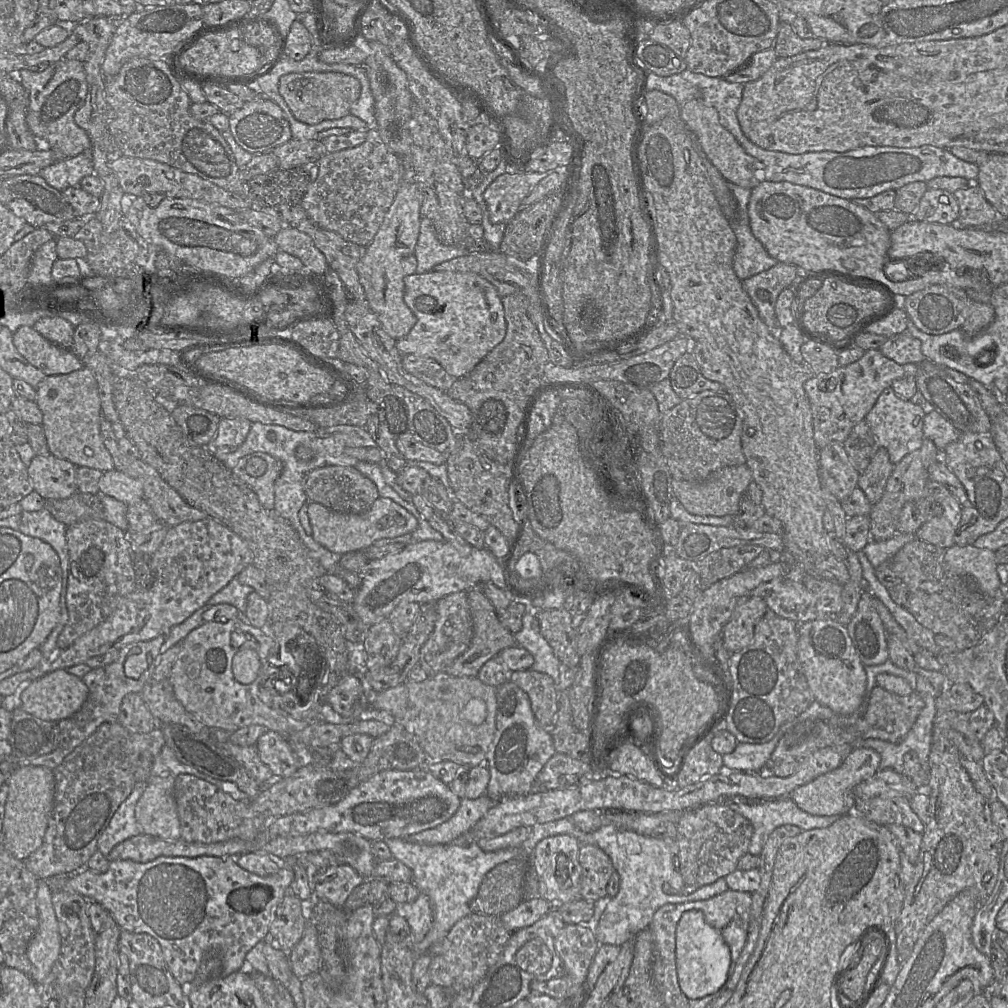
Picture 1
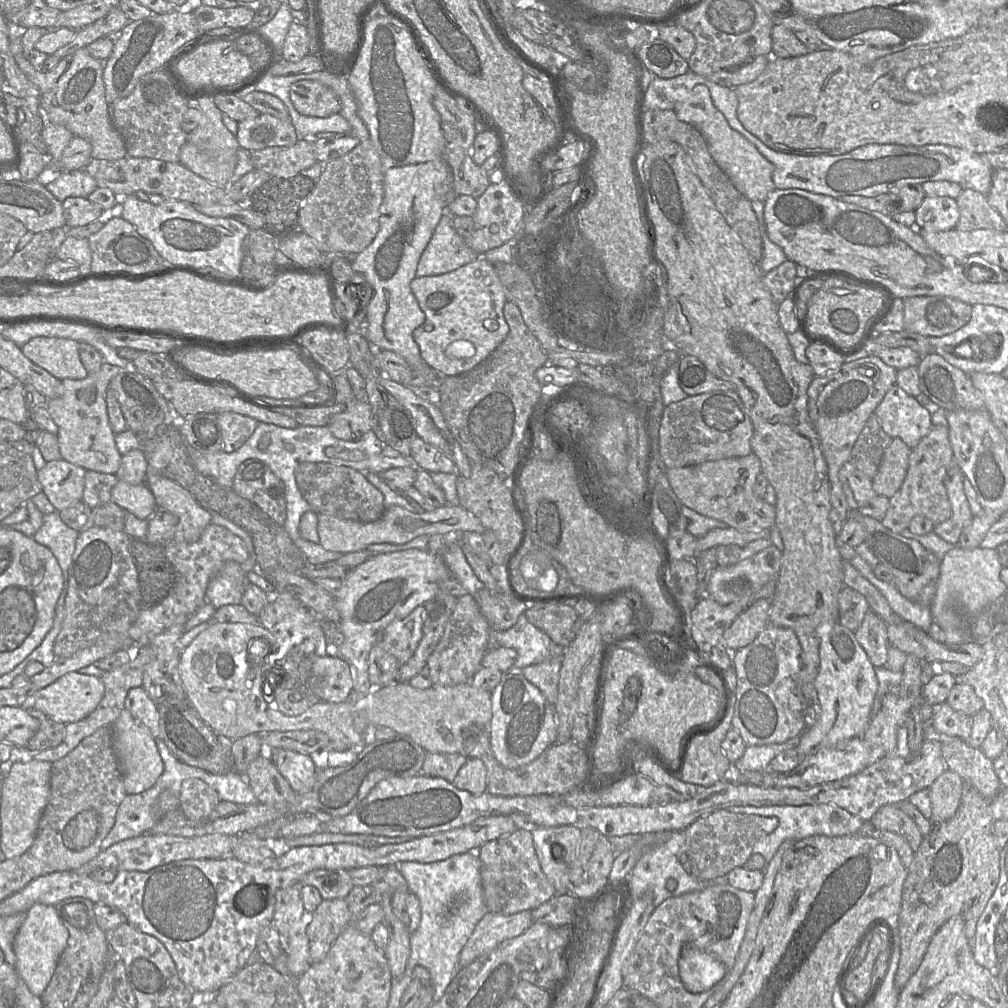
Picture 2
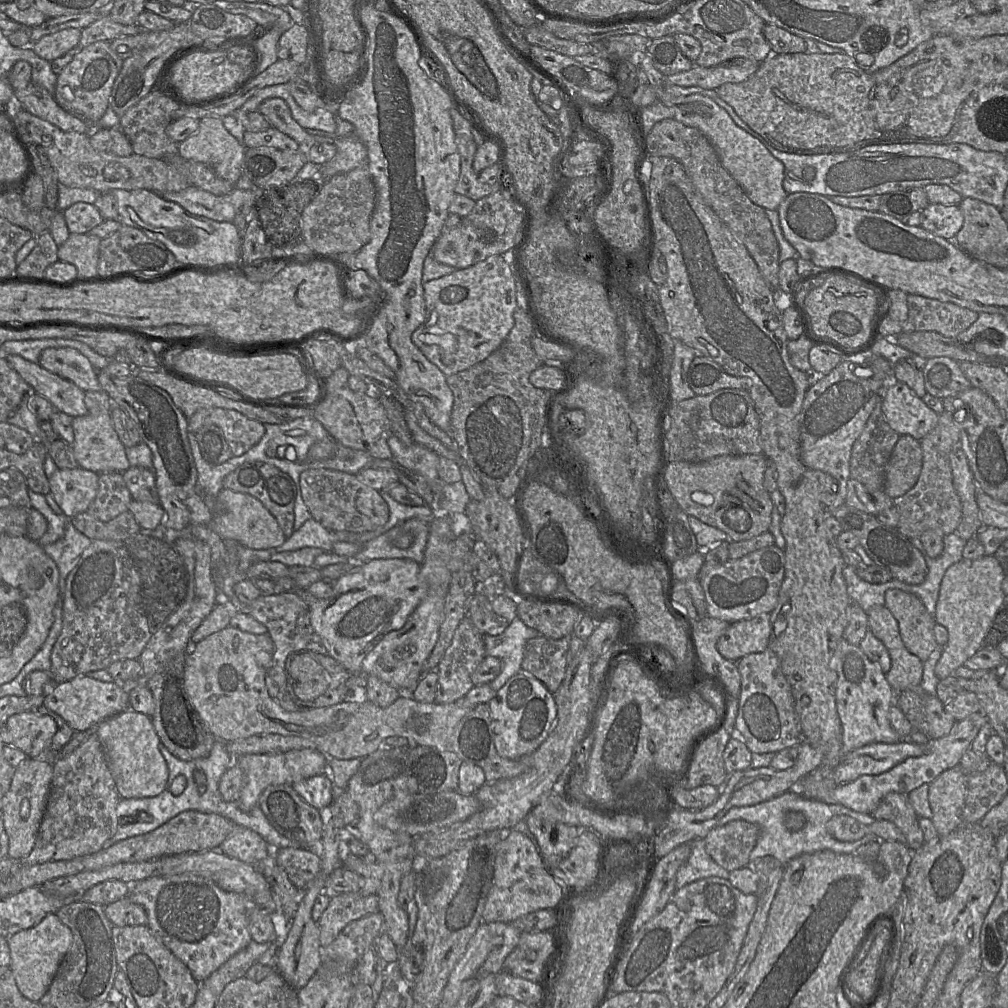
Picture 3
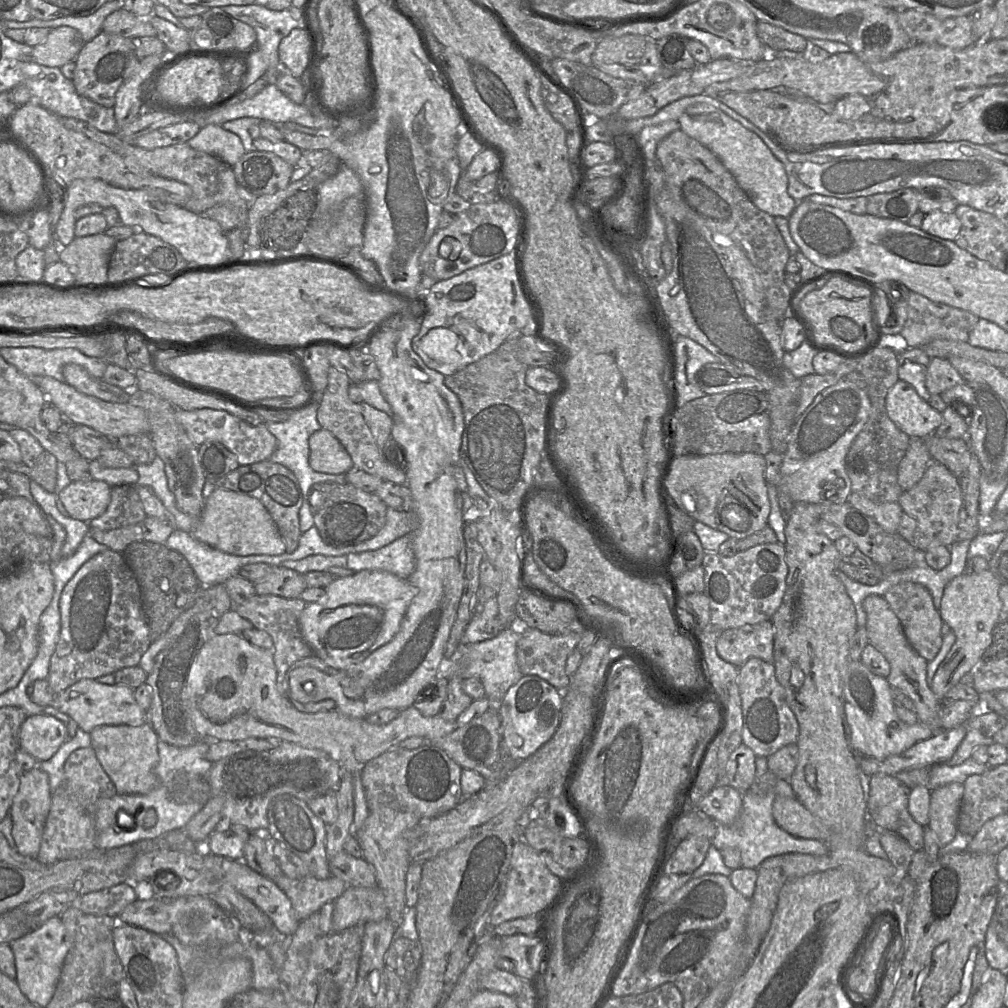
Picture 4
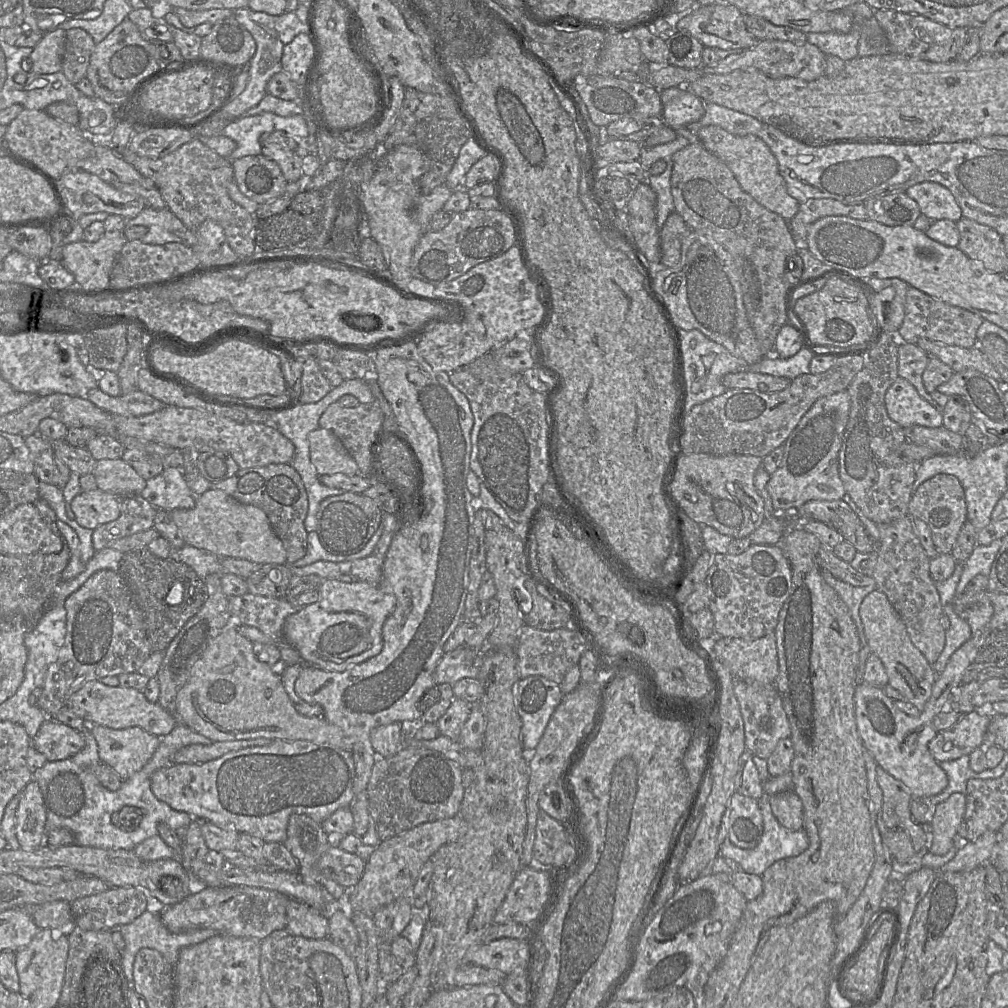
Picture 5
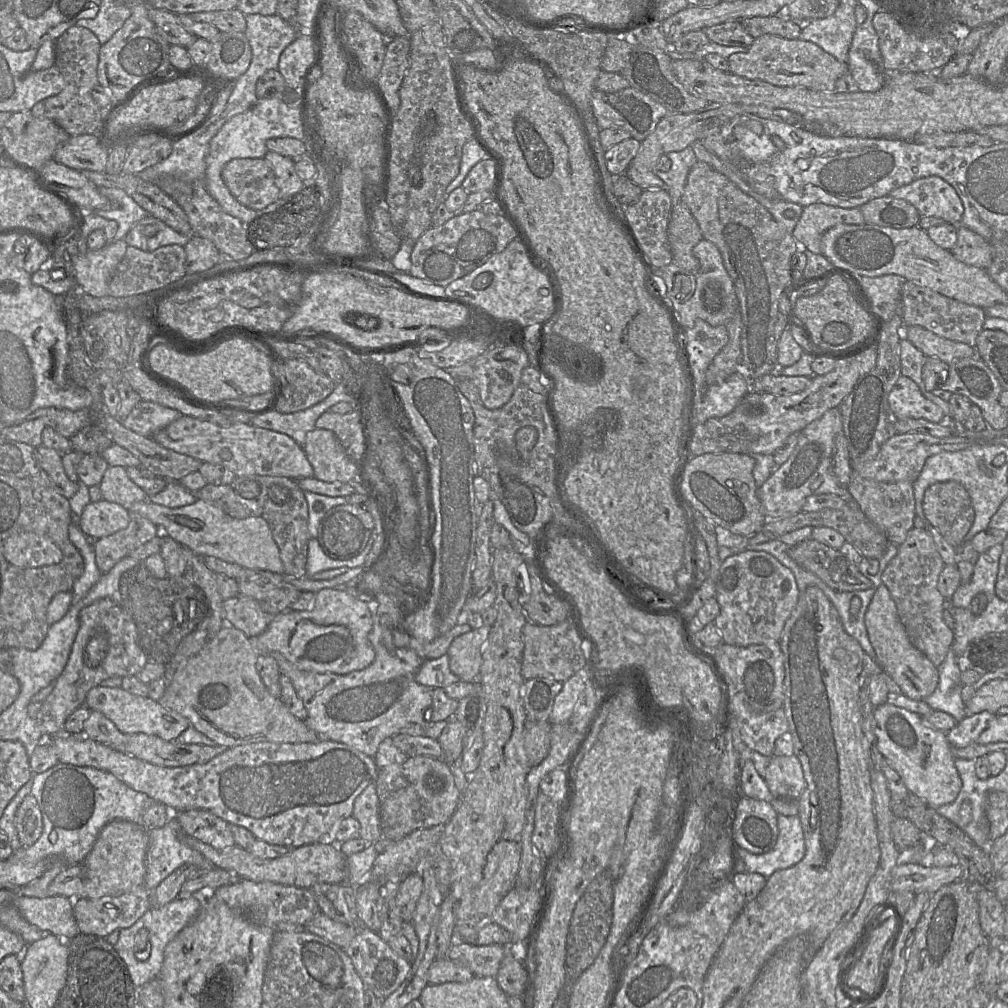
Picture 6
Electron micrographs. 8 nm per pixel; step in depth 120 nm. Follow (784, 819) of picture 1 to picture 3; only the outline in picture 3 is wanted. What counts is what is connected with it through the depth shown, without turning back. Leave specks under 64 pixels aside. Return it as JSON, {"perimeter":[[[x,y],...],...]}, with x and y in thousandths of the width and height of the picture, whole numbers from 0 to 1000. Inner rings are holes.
{"perimeter":[[[781,785],[774,790],[747,800],[733,800],[725,802],[713,814],[712,819],[717,819],[727,813],[738,813],[751,818],[753,830],[744,846],[744,853],[748,854],[758,849],[767,849],[779,858],[786,852],[796,848],[815,843],[824,843],[832,847],[846,847],[848,844],[865,834],[871,833],[867,827],[861,827],[852,833],[836,835],[826,831],[819,822],[819,816],[828,809],[841,809],[855,817],[862,818],[869,813],[864,808],[855,808],[833,798],[820,798],[808,793],[801,793],[788,785]],[[782,806],[795,806],[800,812],[799,819],[785,825],[778,817]]]}

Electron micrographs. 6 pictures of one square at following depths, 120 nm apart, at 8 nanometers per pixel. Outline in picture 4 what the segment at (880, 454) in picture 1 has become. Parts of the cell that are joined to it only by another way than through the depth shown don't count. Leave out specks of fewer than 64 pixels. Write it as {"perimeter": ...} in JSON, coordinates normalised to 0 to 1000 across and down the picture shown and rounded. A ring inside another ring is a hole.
{"perimeter":[[[903,434],[901,445],[891,461],[891,480],[896,487],[903,486],[916,472],[924,452],[916,435]]]}

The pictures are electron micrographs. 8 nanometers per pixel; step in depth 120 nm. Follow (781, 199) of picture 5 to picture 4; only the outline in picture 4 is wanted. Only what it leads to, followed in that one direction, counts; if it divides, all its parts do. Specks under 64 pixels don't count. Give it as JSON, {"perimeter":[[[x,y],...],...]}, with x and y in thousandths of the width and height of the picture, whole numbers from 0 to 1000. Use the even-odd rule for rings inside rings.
{"perimeter":[[[701,102],[685,104],[674,116],[673,121],[682,134],[712,156],[749,204],[767,215],[783,216],[792,200],[782,191],[782,176],[778,163],[752,134]]]}

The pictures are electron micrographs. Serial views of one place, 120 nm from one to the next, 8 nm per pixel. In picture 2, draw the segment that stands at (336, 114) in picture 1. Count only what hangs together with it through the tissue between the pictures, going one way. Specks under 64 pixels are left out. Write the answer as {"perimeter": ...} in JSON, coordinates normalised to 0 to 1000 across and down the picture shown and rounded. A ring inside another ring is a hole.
{"perimeter":[[[298,79],[288,85],[288,98],[300,114],[325,116],[338,109],[334,93],[325,85],[312,79]]]}

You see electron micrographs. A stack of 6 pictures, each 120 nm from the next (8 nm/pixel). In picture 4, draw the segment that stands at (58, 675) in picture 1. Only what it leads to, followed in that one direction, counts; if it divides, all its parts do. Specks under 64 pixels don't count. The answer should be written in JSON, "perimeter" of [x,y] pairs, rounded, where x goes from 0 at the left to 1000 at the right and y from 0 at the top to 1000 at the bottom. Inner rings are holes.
{"perimeter":[[[81,674],[56,688],[52,699],[72,712],[78,722],[86,727],[103,719],[137,720],[146,716],[146,707],[136,698],[133,684],[116,679],[108,681],[90,674]]]}

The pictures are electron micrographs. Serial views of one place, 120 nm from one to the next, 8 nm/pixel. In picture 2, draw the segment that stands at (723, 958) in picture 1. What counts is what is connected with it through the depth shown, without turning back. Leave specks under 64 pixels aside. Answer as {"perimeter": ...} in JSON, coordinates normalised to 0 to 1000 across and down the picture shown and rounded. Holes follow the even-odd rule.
{"perimeter":[[[680,939],[674,950],[674,966],[686,985],[696,985],[713,975],[720,967],[718,956],[690,939]]]}

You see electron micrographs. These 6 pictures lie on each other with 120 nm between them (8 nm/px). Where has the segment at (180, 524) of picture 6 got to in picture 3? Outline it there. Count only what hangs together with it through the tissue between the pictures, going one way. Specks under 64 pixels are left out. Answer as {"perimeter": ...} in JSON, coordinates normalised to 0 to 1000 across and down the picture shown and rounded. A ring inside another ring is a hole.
{"perimeter":[[[220,485],[213,496],[213,509],[208,524],[222,537],[233,537],[239,542],[264,546],[279,542],[284,533],[273,513],[253,493],[228,485]]]}

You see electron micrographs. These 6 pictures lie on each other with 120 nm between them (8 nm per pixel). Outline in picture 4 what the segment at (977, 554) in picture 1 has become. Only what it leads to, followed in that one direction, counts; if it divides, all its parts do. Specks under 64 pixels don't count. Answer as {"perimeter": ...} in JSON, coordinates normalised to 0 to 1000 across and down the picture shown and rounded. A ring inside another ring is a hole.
{"perimeter":[[[982,564],[975,565],[969,569],[959,569],[958,567],[945,573],[938,582],[934,595],[932,608],[936,617],[939,618],[943,626],[947,629],[948,635],[937,655],[932,660],[925,675],[924,684],[929,692],[934,695],[938,688],[960,667],[966,667],[975,655],[975,648],[982,640],[984,624],[989,619],[994,602],[990,586],[993,579],[985,570]]]}

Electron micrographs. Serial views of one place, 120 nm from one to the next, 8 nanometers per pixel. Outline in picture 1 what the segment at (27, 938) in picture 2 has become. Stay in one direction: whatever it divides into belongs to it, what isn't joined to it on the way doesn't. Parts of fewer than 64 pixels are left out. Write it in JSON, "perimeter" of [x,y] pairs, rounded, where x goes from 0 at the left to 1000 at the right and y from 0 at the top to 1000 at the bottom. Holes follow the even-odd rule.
{"perimeter":[[[46,873],[38,875],[36,896],[39,918],[28,936],[27,948],[33,958],[30,970],[38,978],[51,964],[61,940],[61,930],[52,898],[51,882]]]}

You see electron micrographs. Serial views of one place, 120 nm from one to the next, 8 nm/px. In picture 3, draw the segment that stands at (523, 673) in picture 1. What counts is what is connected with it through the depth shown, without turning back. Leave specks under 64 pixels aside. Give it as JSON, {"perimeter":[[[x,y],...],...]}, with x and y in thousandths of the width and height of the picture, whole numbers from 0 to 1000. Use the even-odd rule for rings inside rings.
{"perimeter":[[[535,630],[521,640],[517,664],[536,675],[548,688],[561,672],[566,631],[546,634]]]}

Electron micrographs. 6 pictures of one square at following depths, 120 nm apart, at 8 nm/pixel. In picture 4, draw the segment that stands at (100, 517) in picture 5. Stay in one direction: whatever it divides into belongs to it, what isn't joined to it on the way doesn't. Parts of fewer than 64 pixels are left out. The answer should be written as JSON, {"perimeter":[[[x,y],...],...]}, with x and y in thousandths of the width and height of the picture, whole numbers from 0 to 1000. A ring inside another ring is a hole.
{"perimeter":[[[93,475],[71,477],[56,490],[70,514],[88,518],[105,507],[110,496],[110,482]]]}

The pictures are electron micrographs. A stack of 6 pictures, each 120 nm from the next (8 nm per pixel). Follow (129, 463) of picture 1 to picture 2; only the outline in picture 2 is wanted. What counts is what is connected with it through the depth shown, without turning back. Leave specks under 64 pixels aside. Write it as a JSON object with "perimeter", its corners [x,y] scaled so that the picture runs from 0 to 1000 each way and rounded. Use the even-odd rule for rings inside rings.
{"perimeter":[[[148,461],[145,481],[154,494],[157,506],[177,513],[178,519],[172,532],[175,537],[194,538],[210,519],[210,510],[187,486],[160,469],[149,469]]]}

